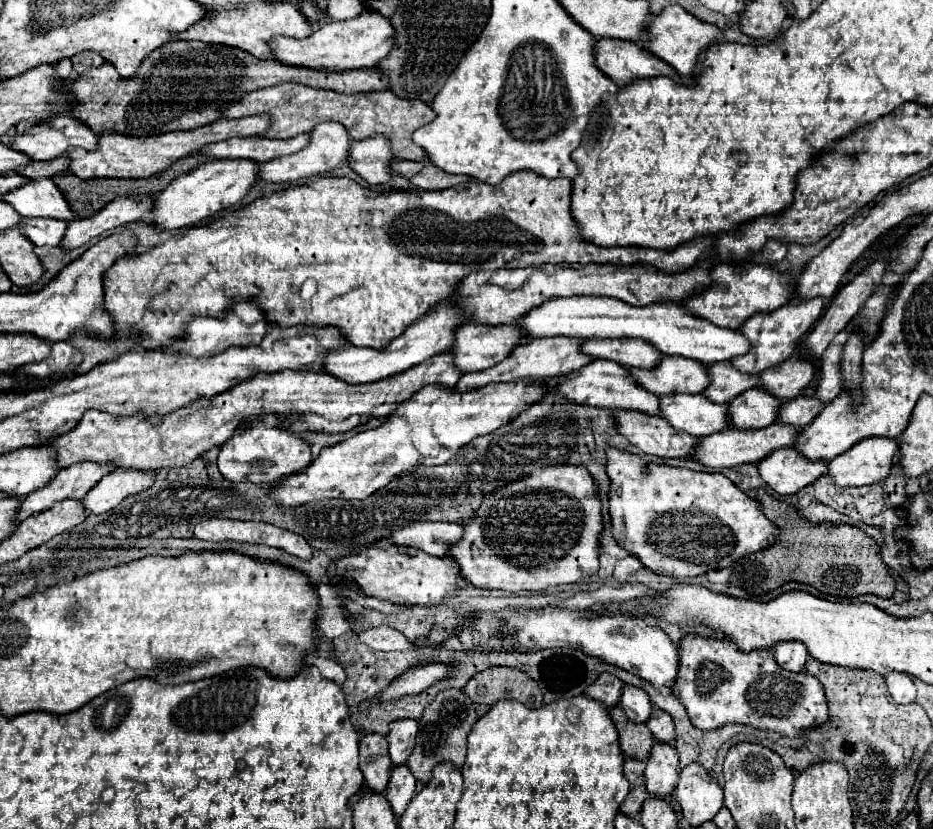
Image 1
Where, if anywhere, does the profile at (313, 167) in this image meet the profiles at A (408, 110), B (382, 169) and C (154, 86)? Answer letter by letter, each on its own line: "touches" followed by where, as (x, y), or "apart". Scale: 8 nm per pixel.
A: touches (337, 122)
B: touches (350, 152)
C: apart

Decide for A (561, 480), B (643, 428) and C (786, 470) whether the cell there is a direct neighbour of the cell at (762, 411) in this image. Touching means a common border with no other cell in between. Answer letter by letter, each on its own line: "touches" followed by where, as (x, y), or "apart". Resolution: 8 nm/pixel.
A: apart
B: apart
C: apart

